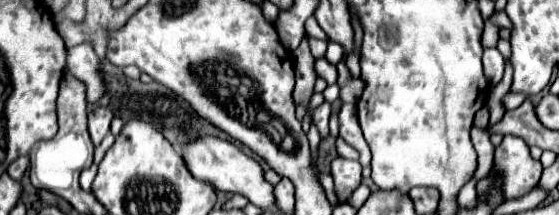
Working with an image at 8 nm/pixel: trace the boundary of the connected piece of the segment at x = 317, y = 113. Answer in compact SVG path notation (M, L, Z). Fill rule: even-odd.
M323 102L321 106L317 106L315 110L313 110L313 122L317 124L317 128L319 128L319 132L321 132L321 138L325 138L327 136L327 128L329 128L329 112L331 112L331 106L329 106L329 102Z

